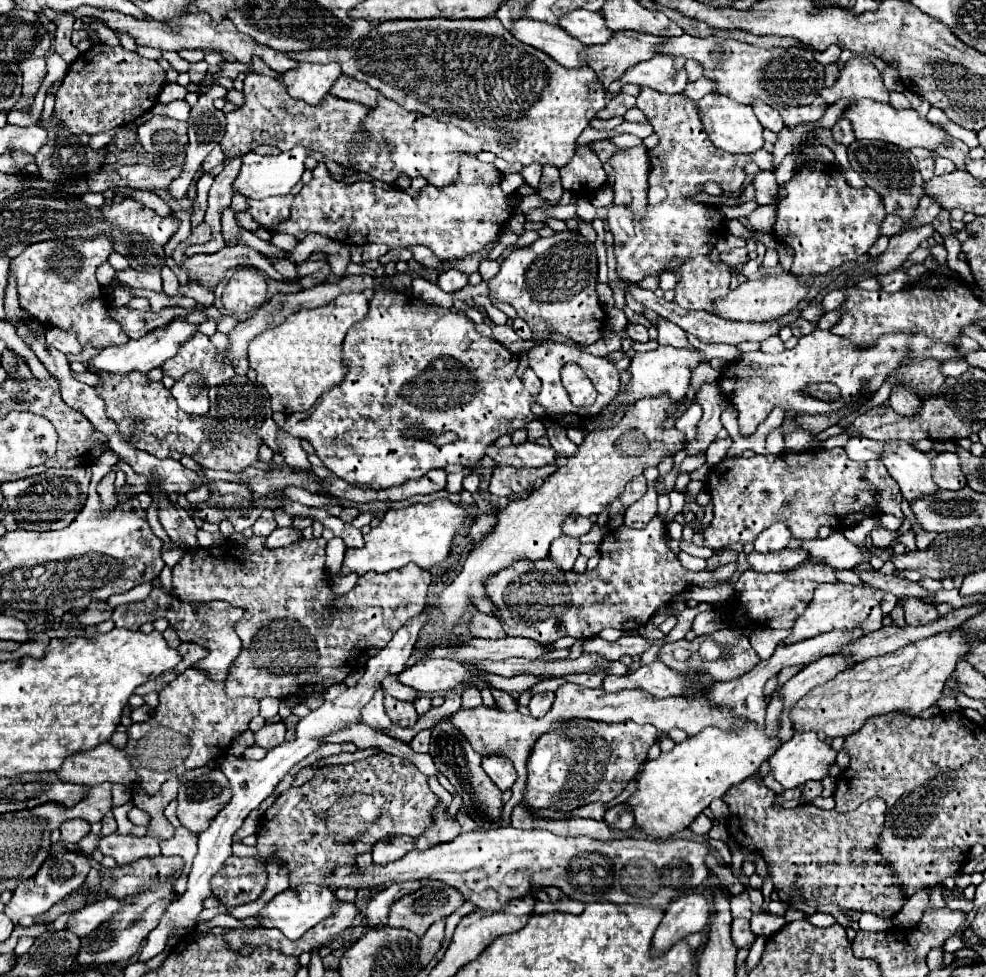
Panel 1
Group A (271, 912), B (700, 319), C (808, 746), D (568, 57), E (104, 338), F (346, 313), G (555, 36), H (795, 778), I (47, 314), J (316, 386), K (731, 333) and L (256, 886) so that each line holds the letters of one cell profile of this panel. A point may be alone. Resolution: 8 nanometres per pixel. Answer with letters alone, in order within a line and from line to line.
A
B K
C H
D G
E I
F J
L

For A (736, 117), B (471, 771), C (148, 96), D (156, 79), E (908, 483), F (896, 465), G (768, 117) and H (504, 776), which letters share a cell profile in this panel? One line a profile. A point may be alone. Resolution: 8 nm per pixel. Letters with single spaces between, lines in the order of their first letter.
A
B
C D
E F
G
H

